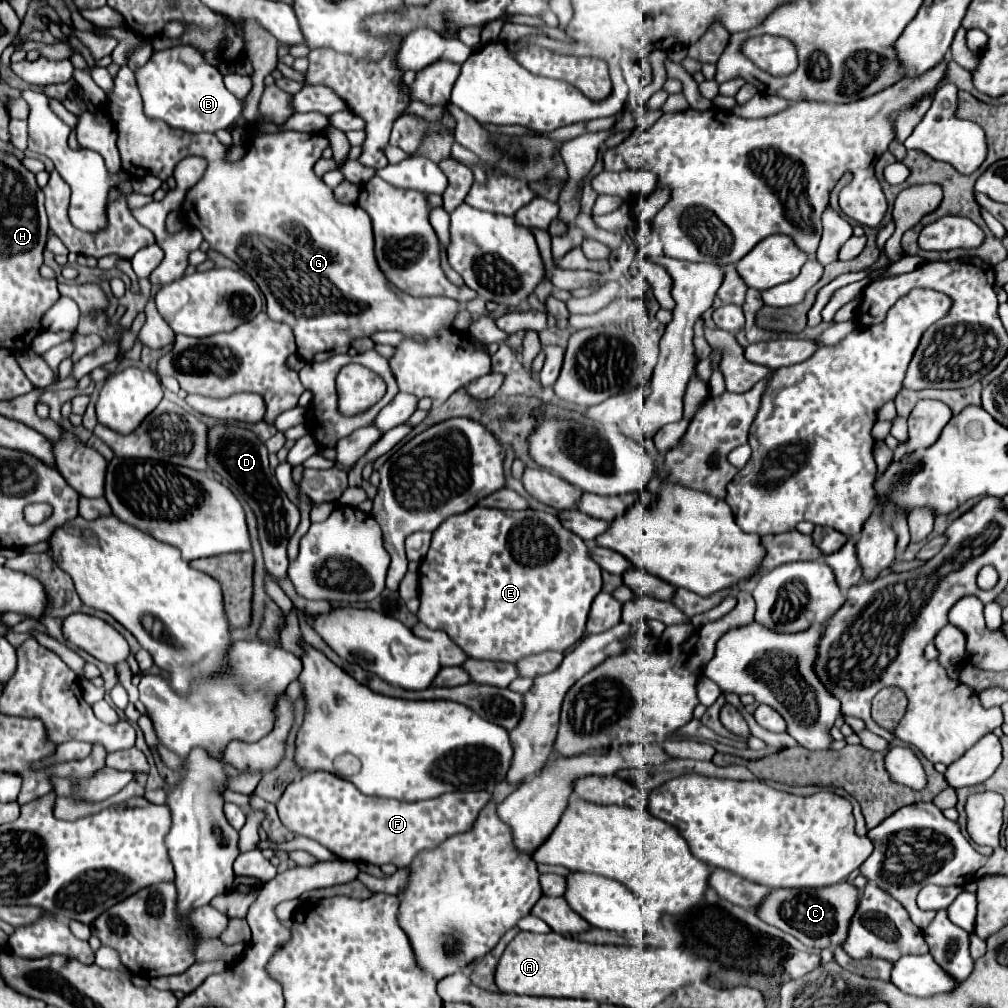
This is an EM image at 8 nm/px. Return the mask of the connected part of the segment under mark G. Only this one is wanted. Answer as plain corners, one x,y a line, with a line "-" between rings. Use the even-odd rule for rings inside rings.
126,65
114,77
114,91
106,101
106,111
110,111
110,119
118,131
121,169
131,178
135,179
135,167
138,167
166,181
168,175
173,175
178,161
184,157
198,155
208,161
202,179
186,193
186,223
202,231
212,249
238,263
238,267
258,283
266,297
268,317
292,327
298,347
308,347
314,353
336,355
346,353
354,337
370,337
374,331
398,331
404,335
404,339
388,359
390,369
398,381
398,389
400,393
412,393
414,397
418,395
418,399
430,397
434,405
442,405
454,391
490,373
490,355
472,345
470,335
462,333
460,337
452,327
460,311
460,303
456,299
410,297
398,293
390,283
386,283
382,271
376,265
372,223
368,213
358,205
338,203
332,195
332,189
326,187
324,181
318,179
312,171
314,163
328,147
322,133
280,131
270,135
254,135
246,157
238,163
226,163
226,147
218,141
216,135
186,135
184,131
166,127
162,121
146,117
142,111
136,75
-
236,205
242,207
242,217
236,217
-
418,335
424,335
424,343
416,341

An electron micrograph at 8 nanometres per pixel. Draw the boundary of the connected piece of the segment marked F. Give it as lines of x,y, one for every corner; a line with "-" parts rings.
312,771
294,779
276,807
282,823
292,833
318,841
344,861
364,861
372,865
394,863
396,867
408,867
418,853
436,849
450,835
468,831
490,799
492,793
488,791
444,793
414,803
388,797
368,797
350,781
334,773

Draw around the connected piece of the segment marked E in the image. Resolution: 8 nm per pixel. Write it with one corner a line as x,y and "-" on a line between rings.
472,507
462,515
448,517
434,531
430,551
424,557
424,561
420,563
418,577
420,577
420,609
418,609
416,615
418,615
420,623
424,623
430,629
446,631
448,637
468,653
468,657
490,659
490,661
512,661
512,663
516,663
516,661
520,661
528,655
542,653
542,651
560,651
560,653
564,653
572,645
576,645
584,635
590,605
592,605
594,597
600,593
600,587
602,587
602,569
594,559
590,559
590,545
586,541
582,541
578,535
574,535
572,531
568,531
566,527
562,527
562,523
556,515
546,513
546,511
534,511
534,509
502,511
502,509

